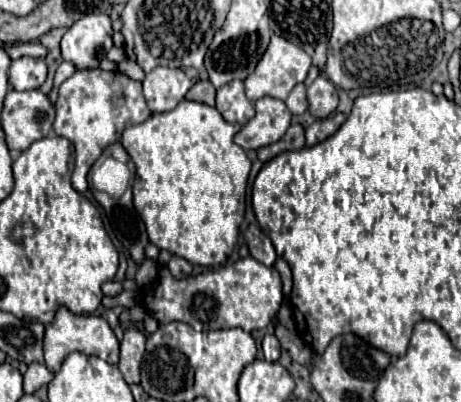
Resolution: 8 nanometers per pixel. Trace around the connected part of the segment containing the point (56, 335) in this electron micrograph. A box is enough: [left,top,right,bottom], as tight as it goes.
[43,306,119,372]

